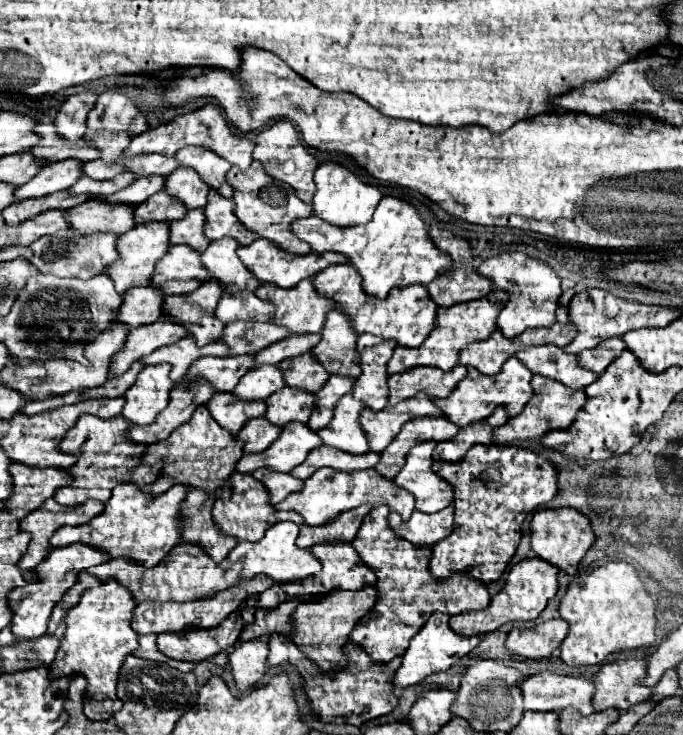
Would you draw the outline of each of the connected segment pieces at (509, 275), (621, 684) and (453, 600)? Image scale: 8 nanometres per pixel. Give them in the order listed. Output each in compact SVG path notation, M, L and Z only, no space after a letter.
M504 252L500 256L484 260L476 272L492 280L494 288L508 292L508 302L496 318L496 328L506 338L516 338L526 328L548 328L556 322L556 308L562 288L558 274L548 264L534 260L522 252Z
M620 658L610 664L602 664L594 680L594 710L602 712L608 708L618 708L626 712L628 708L646 702L652 694L652 688L640 684L644 676L646 660L642 658Z
M376 506L364 518L352 546L356 548L362 562L374 570L378 582L378 600L372 610L360 618L350 634L350 642L364 648L374 662L390 662L396 656L402 656L410 638L424 626L432 612L440 610L448 616L484 610L490 602L486 586L480 586L478 580L472 580L464 574L454 574L446 580L434 580L428 572L430 550L412 546L402 538L394 536L388 526L388 506Z

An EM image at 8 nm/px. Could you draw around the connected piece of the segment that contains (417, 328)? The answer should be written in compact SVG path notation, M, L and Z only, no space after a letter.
M350 264L330 266L328 270L322 270L312 278L316 292L338 304L338 308L352 322L356 334L374 334L384 340L394 340L398 346L406 348L416 348L426 340L426 336L434 328L438 306L432 302L432 298L428 298L428 290L424 286L414 284L408 288L396 288L388 294L386 300L380 300L364 294L360 282L360 274L352 270Z

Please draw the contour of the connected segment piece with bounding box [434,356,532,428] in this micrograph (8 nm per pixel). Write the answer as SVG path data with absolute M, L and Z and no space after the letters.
M508 358L502 366L502 370L496 376L482 376L478 370L468 368L466 378L454 388L454 392L446 400L434 400L434 404L444 412L444 418L454 422L456 426L468 426L474 422L480 422L482 418L488 418L496 406L506 408L508 416L514 418L520 414L520 410L526 406L526 402L532 398L532 372L518 360L518 358Z

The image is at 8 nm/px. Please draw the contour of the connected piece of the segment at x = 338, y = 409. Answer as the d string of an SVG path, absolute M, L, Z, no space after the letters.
M352 394L342 396L334 406L332 422L318 432L322 444L338 448L348 454L366 454L368 440L364 438L364 432L358 422L362 410L362 402L358 402Z

